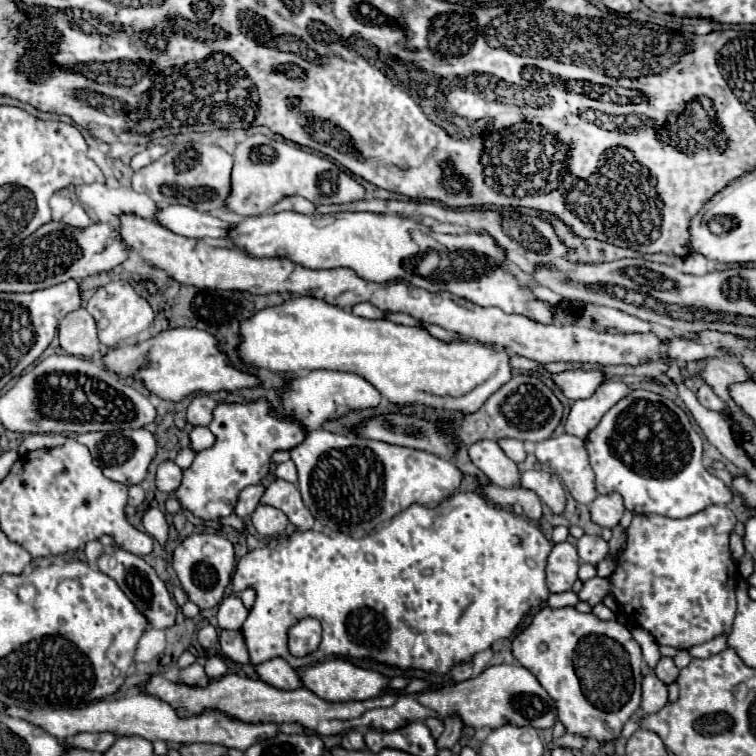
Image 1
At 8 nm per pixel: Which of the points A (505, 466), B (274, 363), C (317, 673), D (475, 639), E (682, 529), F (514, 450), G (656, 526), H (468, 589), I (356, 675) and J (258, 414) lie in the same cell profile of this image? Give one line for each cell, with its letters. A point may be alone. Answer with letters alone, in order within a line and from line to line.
A
B
C I
D H
E G
F
J

